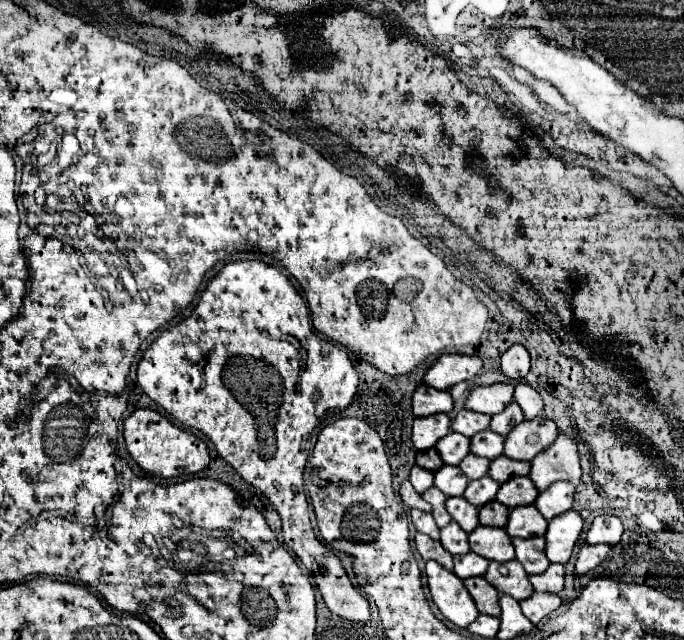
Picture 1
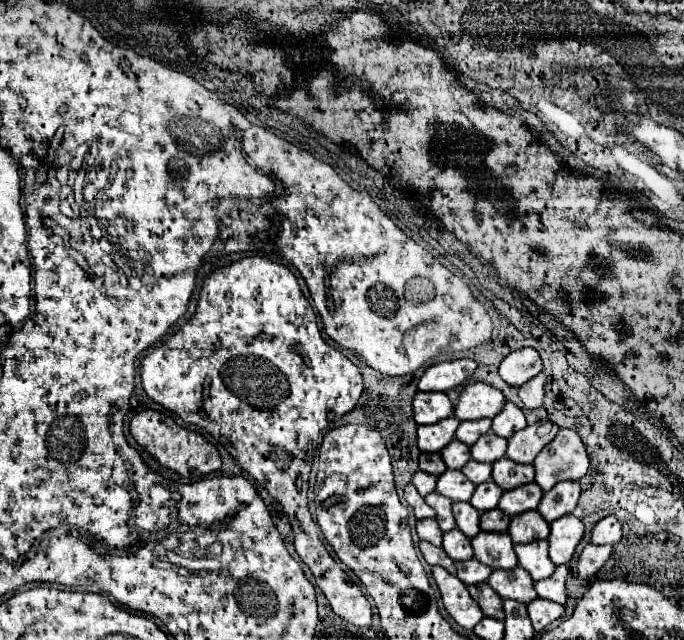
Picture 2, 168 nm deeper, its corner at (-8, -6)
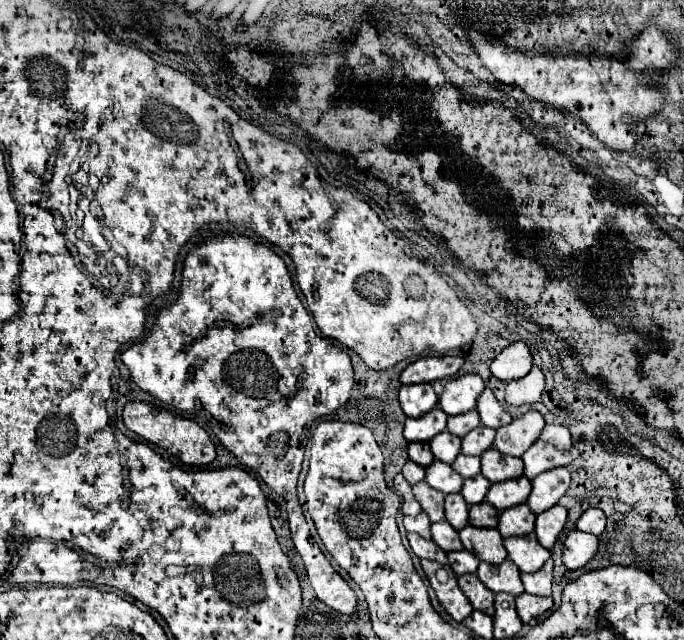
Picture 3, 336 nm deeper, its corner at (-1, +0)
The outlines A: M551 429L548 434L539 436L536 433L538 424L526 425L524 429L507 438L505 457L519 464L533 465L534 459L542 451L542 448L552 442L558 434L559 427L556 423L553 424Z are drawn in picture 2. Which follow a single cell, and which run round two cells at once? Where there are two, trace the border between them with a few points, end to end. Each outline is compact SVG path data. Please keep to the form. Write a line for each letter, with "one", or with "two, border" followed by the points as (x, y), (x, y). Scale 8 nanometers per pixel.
A: one

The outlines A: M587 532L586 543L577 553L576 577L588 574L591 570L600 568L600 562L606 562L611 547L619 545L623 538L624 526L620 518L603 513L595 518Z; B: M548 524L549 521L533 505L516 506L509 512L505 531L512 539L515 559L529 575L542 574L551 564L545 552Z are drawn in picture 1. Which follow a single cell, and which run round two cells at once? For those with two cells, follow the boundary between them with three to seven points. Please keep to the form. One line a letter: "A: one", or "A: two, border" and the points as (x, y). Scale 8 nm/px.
A: two, border (586, 543), (592, 545), (606, 543), (611, 546)
B: two, border (544, 537), (533, 535), (525, 538), (516, 536), (511, 538)

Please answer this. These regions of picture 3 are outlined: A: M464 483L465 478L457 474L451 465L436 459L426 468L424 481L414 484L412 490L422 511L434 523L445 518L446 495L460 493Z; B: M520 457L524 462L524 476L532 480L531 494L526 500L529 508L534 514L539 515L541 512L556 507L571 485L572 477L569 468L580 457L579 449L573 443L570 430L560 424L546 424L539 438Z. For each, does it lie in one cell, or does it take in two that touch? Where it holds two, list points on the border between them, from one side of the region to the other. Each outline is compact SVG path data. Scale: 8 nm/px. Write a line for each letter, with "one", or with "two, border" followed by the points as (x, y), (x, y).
A: two, border (424, 481), (435, 488), (446, 494)
B: two, border (568, 468), (566, 466), (553, 467), (547, 471), (542, 471), (532, 480)

